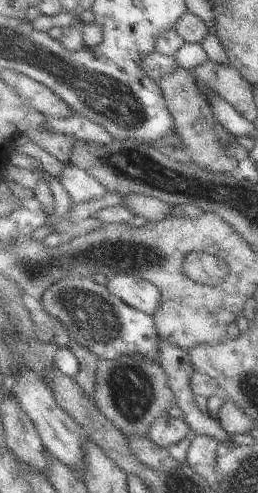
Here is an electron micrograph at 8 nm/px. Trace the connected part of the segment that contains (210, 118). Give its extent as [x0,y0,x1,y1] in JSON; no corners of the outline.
[160,67,240,173]

